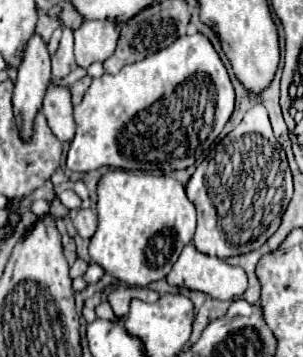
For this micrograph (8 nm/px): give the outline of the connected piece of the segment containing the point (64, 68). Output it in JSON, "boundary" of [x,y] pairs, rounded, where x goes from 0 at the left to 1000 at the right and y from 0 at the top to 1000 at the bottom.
{"boundary":[[[208,81],[195,137],[182,160],[168,165],[168,182],[175,182],[175,216],[215,216],[228,199],[254,188],[248,160],[241,160],[241,87],[234,81]]]}

